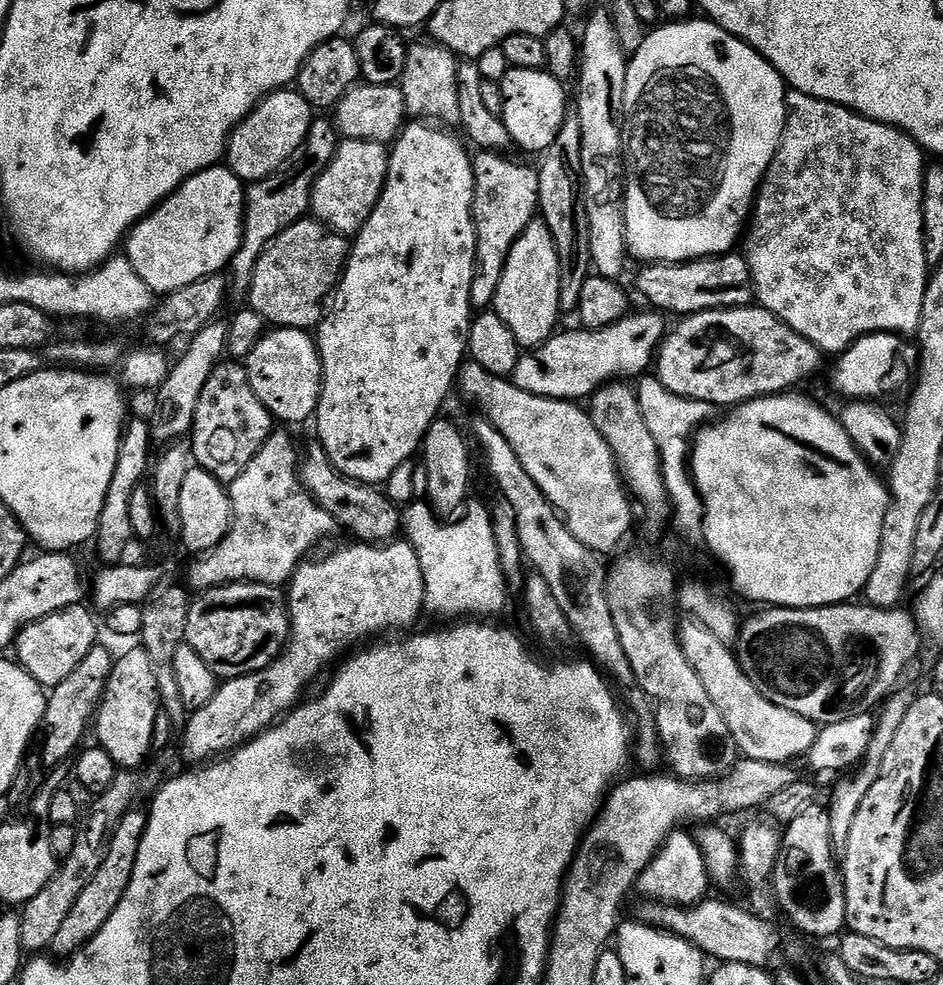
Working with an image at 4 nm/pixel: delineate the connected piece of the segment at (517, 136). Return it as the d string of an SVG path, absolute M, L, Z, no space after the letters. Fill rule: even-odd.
M509 68L503 80L499 81L504 95L504 115L502 117L506 130L510 134L513 145L528 152L543 154L558 138L558 130L562 130L564 117L570 111L570 100L564 97L564 88L548 73L548 70L535 72L521 68Z

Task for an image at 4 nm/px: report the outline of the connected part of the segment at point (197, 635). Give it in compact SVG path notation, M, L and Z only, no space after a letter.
M224 584L191 601L185 641L221 681L266 670L280 657L292 635L285 593L271 584Z

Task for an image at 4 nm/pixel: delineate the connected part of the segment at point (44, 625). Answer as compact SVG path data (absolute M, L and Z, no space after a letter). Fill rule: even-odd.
M77 606L50 614L25 628L16 638L14 653L20 667L26 669L41 688L51 690L64 679L70 678L78 662L82 662L82 658L86 658L86 654L90 654L90 650L97 644L95 618L84 606Z

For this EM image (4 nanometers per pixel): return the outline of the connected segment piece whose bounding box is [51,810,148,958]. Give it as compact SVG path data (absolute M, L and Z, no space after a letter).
M142 810L128 812L122 818L118 830L112 836L110 850L107 851L106 858L90 882L86 890L78 896L78 902L74 904L74 910L66 916L66 922L62 922L61 929L54 936L51 951L57 957L67 958L76 955L81 948L84 948L98 932L110 922L110 916L118 910L118 904L126 894L126 888L130 886L130 880L134 878L134 868L138 863L138 852L142 846L142 838L146 834L148 825L148 812Z

